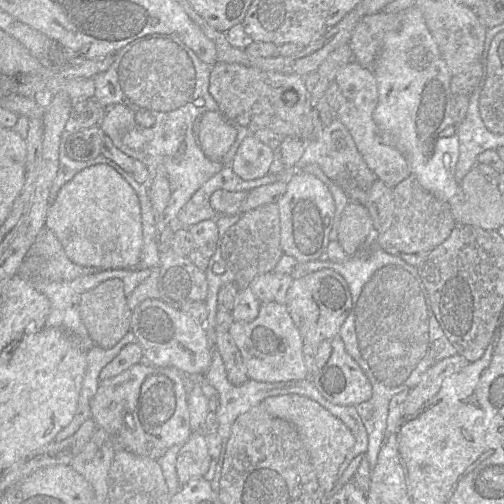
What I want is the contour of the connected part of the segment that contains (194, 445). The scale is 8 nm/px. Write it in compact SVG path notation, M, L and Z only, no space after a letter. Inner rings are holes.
M192 432L182 446L176 461L179 481L186 485L193 478L203 477L209 470L212 457L209 455L204 432Z

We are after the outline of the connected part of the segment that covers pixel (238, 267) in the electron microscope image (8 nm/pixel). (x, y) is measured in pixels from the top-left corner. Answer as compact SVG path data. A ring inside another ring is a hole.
M277 204L263 205L243 213L238 222L220 239L220 248L226 266L235 276L235 284L239 291L249 288L256 277L272 272L283 255L280 246L280 217Z

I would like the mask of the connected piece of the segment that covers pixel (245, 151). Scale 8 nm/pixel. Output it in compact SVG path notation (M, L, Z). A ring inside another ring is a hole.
M247 136L240 144L230 167L241 179L252 181L269 174L274 151L254 136Z

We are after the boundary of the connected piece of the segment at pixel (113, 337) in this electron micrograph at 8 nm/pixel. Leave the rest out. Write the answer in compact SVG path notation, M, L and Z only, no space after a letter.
M119 279L107 280L84 293L80 300L79 312L89 336L95 345L102 349L111 349L130 331L132 311L128 307L124 284Z

